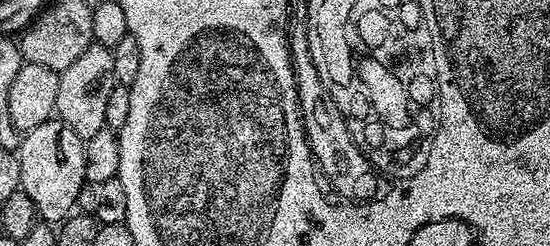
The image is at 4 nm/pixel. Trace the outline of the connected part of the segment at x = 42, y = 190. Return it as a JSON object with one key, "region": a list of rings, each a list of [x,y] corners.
{"region":[[[52,120],[41,124],[37,128],[26,131],[22,135],[19,149],[19,163],[21,164],[21,189],[27,193],[29,200],[37,208],[40,219],[44,223],[59,224],[76,209],[77,194],[85,183],[85,152],[83,151],[84,139],[73,132],[65,123]]]}

